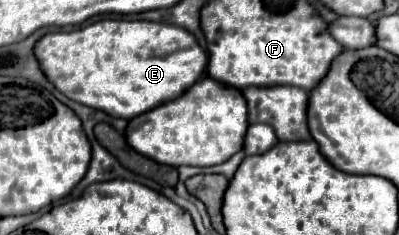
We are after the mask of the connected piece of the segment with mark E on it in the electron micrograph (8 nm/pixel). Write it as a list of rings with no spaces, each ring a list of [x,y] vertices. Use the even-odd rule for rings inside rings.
[[[99,20],[81,30],[51,32],[35,44],[33,54],[45,78],[67,98],[125,120],[139,116],[169,98],[177,98],[205,74],[207,66],[207,52],[197,46],[195,38],[185,28],[147,20]]]

